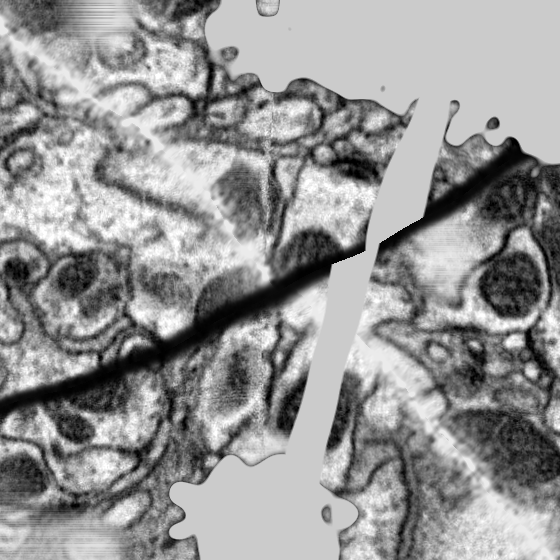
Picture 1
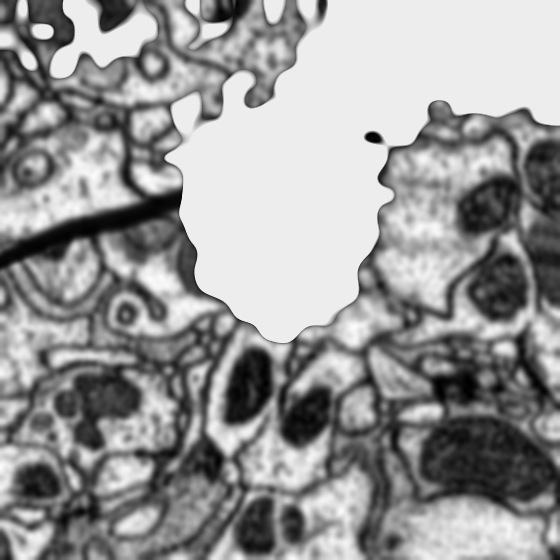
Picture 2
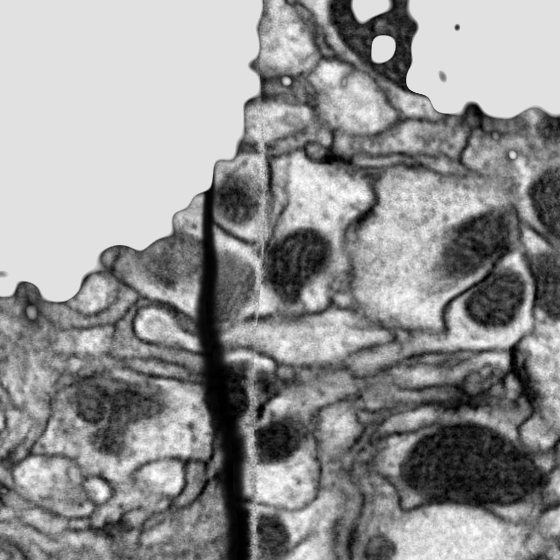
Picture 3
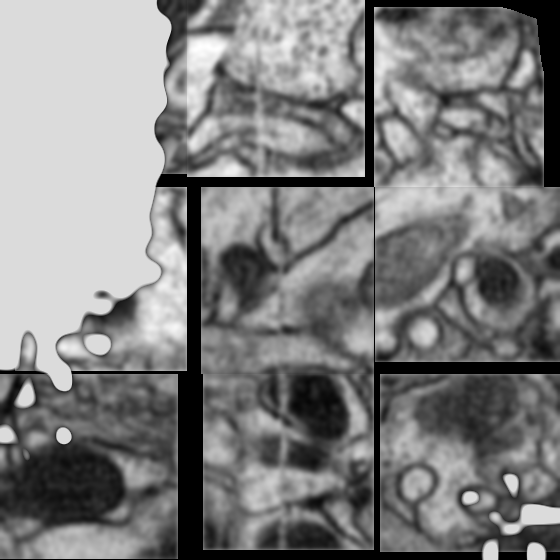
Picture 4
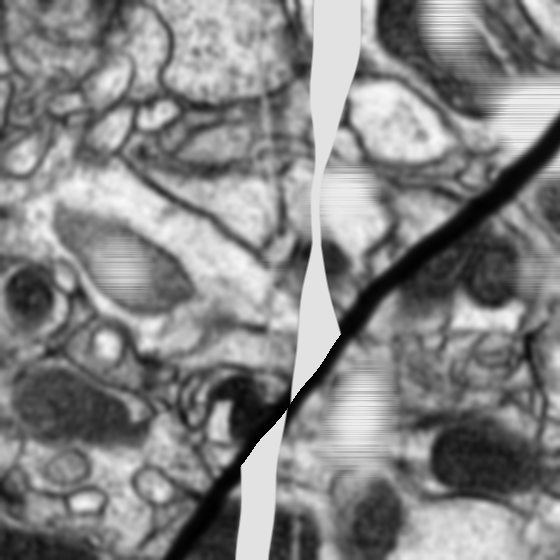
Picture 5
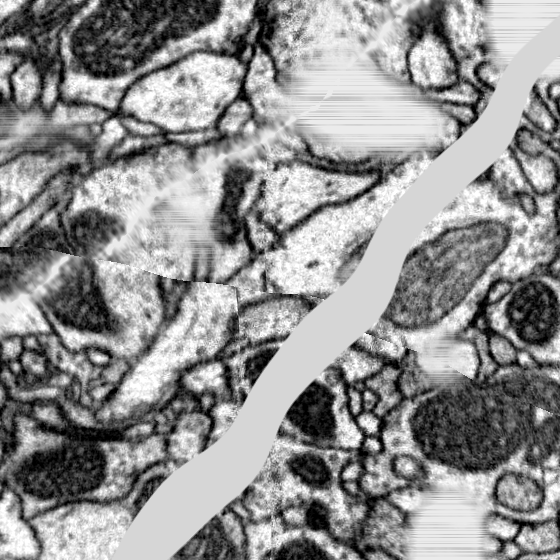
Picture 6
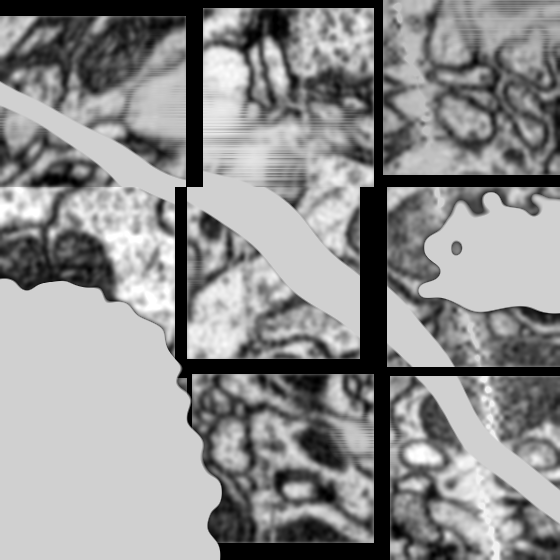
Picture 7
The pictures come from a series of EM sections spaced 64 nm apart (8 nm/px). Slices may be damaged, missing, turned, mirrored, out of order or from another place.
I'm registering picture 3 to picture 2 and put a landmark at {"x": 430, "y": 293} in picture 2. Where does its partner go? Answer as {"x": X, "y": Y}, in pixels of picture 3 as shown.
{"x": 423, "y": 311}

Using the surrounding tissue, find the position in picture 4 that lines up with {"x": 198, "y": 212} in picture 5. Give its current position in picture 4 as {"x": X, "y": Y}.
{"x": 348, "y": 219}

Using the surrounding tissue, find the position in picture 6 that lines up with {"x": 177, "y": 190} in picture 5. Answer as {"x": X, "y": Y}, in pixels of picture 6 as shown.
{"x": 362, "y": 180}

